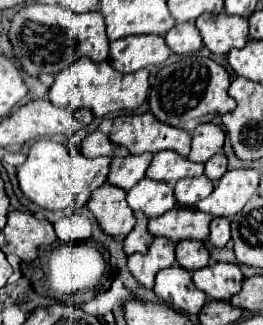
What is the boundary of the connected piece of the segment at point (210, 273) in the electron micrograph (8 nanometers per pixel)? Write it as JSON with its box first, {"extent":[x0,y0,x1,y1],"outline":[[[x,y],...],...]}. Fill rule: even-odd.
{"extent":[193,262,243,300],"outline":[[[211,262],[201,270],[193,272],[193,282],[199,290],[203,290],[213,300],[229,300],[241,290],[243,272],[239,264],[229,262]]]}

